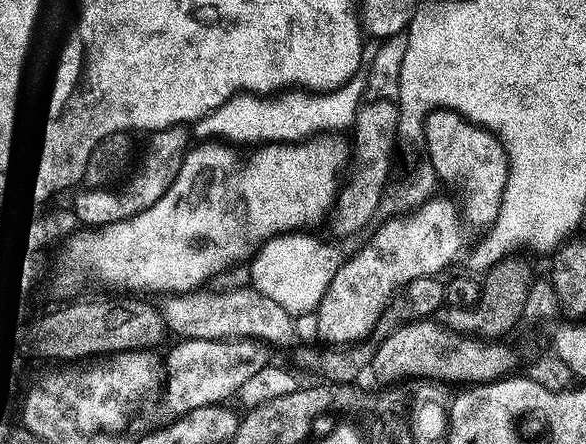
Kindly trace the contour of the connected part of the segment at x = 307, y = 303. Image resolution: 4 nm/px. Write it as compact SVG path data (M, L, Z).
M293 231L269 238L249 264L250 287L294 316L316 311L341 263L339 258L328 258L324 244L315 242L311 234Z

